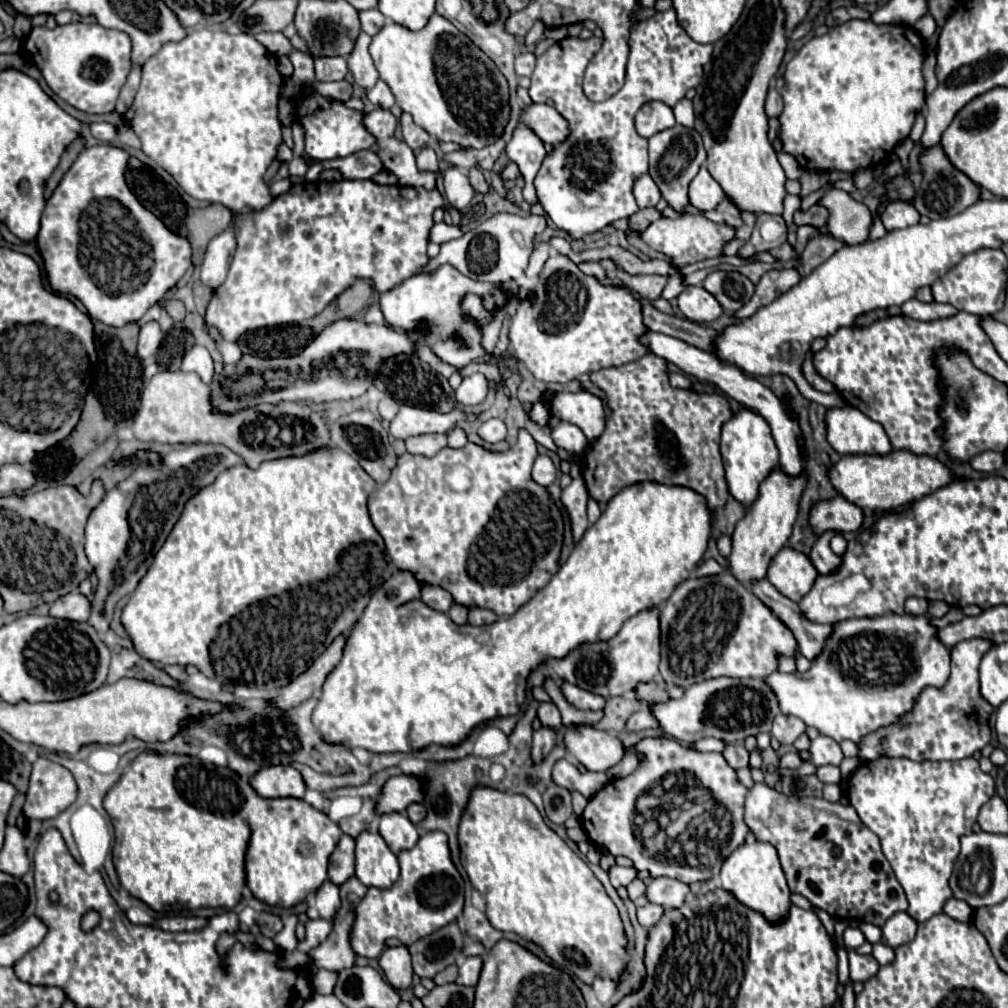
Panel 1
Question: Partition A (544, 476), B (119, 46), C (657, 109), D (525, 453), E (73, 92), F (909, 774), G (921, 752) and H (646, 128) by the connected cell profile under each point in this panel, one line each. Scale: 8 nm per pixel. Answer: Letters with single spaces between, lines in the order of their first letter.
A
B E
C H
D
F
G

